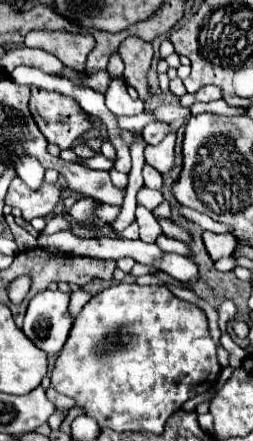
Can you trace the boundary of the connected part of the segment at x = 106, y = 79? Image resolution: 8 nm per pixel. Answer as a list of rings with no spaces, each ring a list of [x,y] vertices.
[[[106,70],[92,72],[92,74],[84,72],[82,76],[86,76],[86,78],[88,78],[88,88],[92,88],[92,90],[96,90],[96,92],[102,92],[102,94],[106,94],[106,90],[108,90],[108,84],[110,84],[110,76],[108,76],[108,72],[106,72]]]

